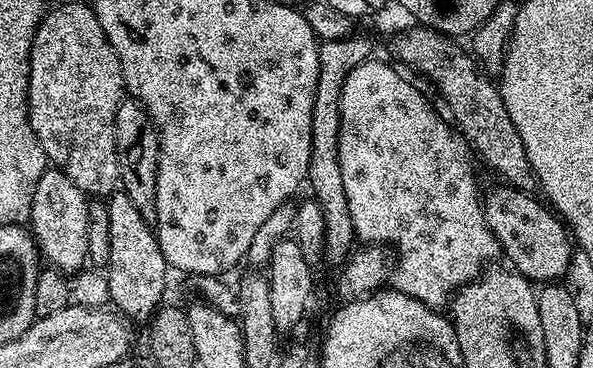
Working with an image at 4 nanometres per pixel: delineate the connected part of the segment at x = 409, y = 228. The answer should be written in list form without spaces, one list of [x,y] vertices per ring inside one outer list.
[[[370,59],[355,67],[355,71],[347,75],[347,83],[343,83],[339,123],[343,191],[347,195],[356,240],[370,246],[388,247],[395,254],[388,284],[403,295],[411,295],[414,301],[422,301],[427,308],[441,311],[450,304],[458,289],[476,281],[490,263],[496,262],[493,260],[499,257],[501,245],[485,222],[483,197],[480,192],[477,194],[477,177],[473,174],[473,161],[465,141],[400,73],[402,70],[397,69],[385,61]]]

